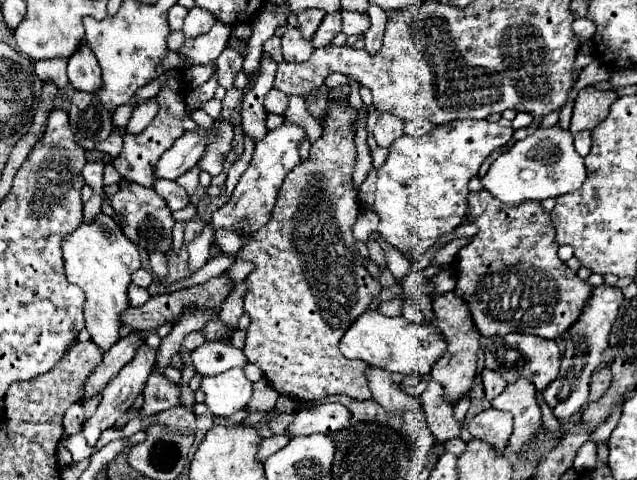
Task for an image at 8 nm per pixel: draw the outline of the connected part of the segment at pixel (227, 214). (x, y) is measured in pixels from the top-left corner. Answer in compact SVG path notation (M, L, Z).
M284 121L278 129L268 131L266 137L256 143L254 157L244 175L240 177L230 201L212 213L212 229L226 227L230 231L236 231L240 227L244 231L252 229L252 225L262 225L264 221L268 221L268 209L272 209L272 201L276 199L276 189L280 189L280 181L284 181L286 173L300 163L298 143L304 139L304 135L306 133L302 127Z

